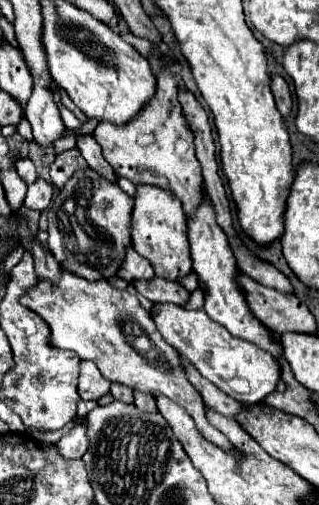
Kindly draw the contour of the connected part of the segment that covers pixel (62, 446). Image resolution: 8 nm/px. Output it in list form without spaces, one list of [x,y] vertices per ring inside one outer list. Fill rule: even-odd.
[[[78,423],[70,433],[66,433],[58,443],[56,443],[58,453],[68,459],[80,459],[86,449],[88,449],[88,437],[86,437],[86,427]]]

